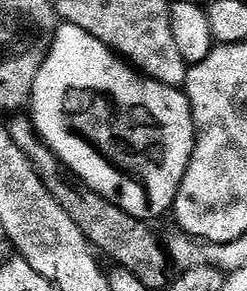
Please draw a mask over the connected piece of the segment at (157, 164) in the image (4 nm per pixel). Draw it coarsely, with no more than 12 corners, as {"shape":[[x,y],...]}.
{"shape":[[62,24],[31,120],[84,188],[172,210],[189,98]]}

